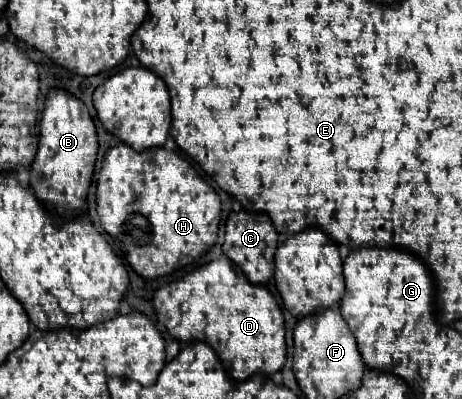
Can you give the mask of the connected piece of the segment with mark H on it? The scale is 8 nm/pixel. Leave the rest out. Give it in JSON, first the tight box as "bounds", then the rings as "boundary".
{"bounds":[96,143,220,279],"boundary":[[[118,143],[104,157],[96,197],[102,229],[122,243],[126,261],[144,279],[170,275],[216,245],[220,199],[178,153],[162,147],[138,153]]]}

